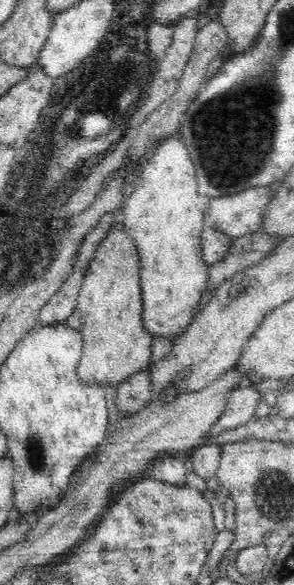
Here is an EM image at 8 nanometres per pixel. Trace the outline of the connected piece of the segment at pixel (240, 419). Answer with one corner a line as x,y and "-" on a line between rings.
250,384
243,385
242,388
235,390
231,398
228,399
226,409
216,424
224,427
224,429
240,427
250,417
256,415
256,407
258,407
262,397
264,397
263,393
252,388

